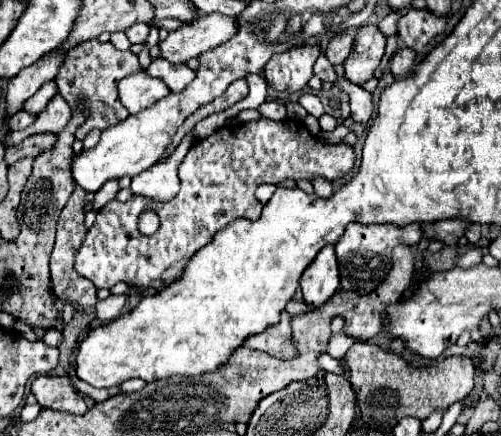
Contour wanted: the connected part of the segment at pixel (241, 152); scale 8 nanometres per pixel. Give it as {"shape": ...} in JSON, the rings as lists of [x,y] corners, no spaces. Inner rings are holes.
{"shape":[[[259,118],[255,122],[247,124],[231,124],[223,126],[211,136],[205,136],[203,140],[197,140],[191,150],[187,152],[185,160],[179,166],[179,180],[181,180],[181,190],[175,198],[167,202],[157,202],[157,200],[147,200],[145,196],[131,196],[129,202],[115,202],[111,200],[107,206],[103,206],[97,212],[97,220],[87,232],[77,258],[75,258],[75,270],[81,276],[87,276],[97,288],[113,288],[117,282],[129,282],[131,286],[141,286],[141,288],[155,288],[163,290],[169,286],[177,276],[181,276],[181,268],[185,268],[187,260],[193,256],[195,250],[203,248],[205,244],[211,242],[215,232],[225,228],[229,222],[235,218],[249,218],[257,220],[261,216],[263,204],[255,198],[255,190],[261,184],[279,184],[287,178],[301,180],[311,176],[321,174],[327,180],[337,180],[343,174],[351,170],[355,162],[353,148],[347,144],[333,144],[327,146],[323,144],[317,136],[309,134],[305,124],[301,120],[281,120],[273,122],[267,118]],[[145,208],[153,208],[161,220],[161,226],[155,234],[143,236],[137,228],[139,216],[143,214]]]}

